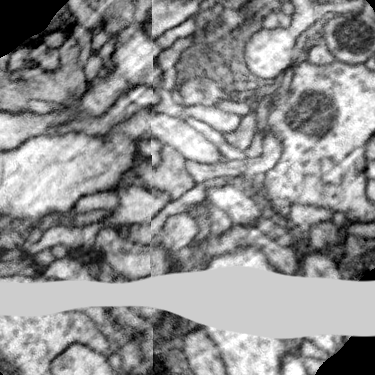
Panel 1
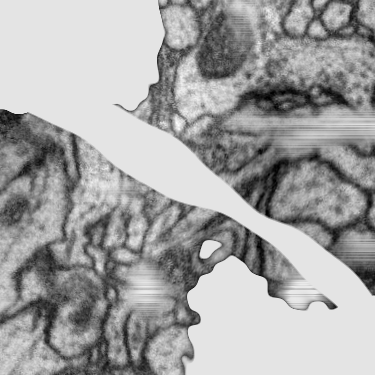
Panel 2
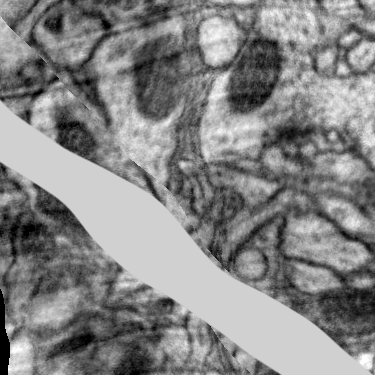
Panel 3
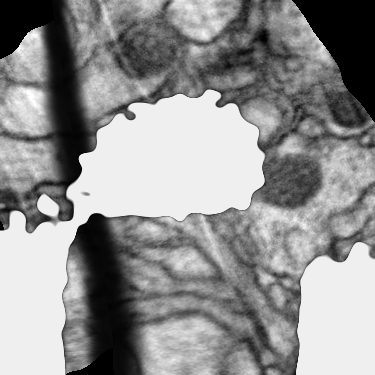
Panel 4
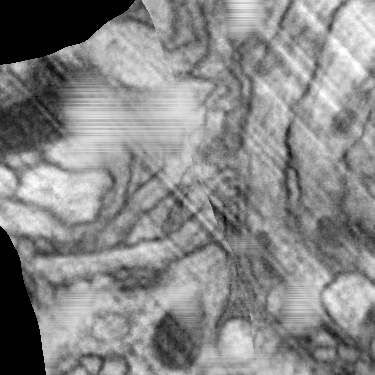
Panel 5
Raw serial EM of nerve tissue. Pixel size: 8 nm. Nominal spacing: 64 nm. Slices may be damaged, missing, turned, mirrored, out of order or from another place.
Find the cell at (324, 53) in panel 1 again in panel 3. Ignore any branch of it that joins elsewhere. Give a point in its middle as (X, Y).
(245, 18)

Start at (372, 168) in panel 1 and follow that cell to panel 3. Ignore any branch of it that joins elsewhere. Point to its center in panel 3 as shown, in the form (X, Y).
(365, 55)

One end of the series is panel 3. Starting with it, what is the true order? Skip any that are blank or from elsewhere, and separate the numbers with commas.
3, 2, 5, 4, 1

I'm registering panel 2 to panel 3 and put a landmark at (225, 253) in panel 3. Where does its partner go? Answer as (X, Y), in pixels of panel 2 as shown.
(189, 246)

